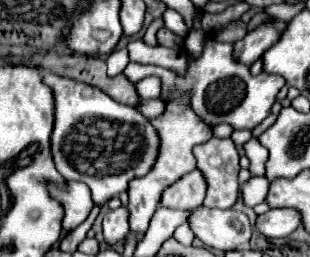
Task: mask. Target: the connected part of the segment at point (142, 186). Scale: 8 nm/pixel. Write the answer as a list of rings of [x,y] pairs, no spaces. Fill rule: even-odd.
[[[190,94],[182,96],[182,102],[168,102],[166,110],[158,118],[150,118],[150,124],[156,128],[160,136],[160,152],[156,156],[156,164],[152,166],[152,172],[148,172],[148,176],[132,180],[132,184],[128,186],[128,196],[130,196],[128,208],[130,208],[132,232],[144,232],[148,228],[152,214],[160,204],[162,192],[170,184],[180,180],[186,172],[192,172],[196,168],[196,158],[192,154],[192,148],[212,138],[212,128],[208,128],[208,124],[204,124],[204,120],[200,120],[200,116],[196,116],[190,108]]]

